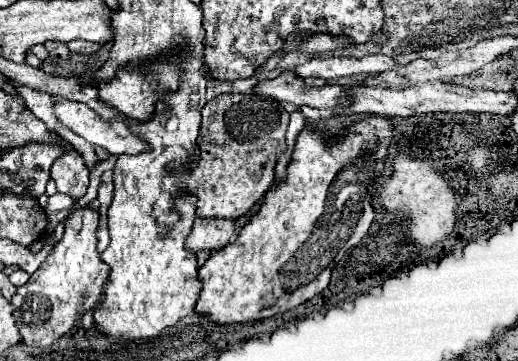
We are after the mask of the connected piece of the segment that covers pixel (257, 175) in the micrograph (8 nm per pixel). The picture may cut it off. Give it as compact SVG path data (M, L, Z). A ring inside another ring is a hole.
M222 93L204 105L198 135L200 165L180 183L184 191L198 195L196 215L238 219L260 201L274 183L278 159L288 149L284 139L288 121L288 109L256 95Z

